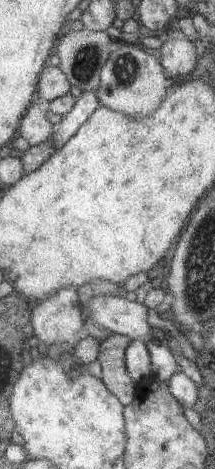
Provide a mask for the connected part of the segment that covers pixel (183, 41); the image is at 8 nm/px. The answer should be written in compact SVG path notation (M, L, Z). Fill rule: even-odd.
M174 24L162 38L162 46L157 53L165 77L172 81L183 80L182 76L190 74L198 60L194 44Z

